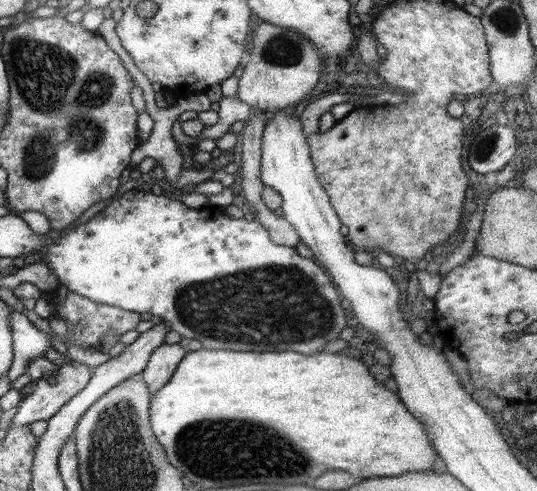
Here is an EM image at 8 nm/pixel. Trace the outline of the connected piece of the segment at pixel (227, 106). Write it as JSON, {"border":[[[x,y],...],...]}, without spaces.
{"border":[[[222,97],[219,104],[221,109],[219,109],[219,121],[211,127],[205,127],[203,135],[207,139],[219,139],[231,131],[231,126],[237,121],[247,121],[249,115],[251,115],[252,107],[241,102],[236,97]]]}

